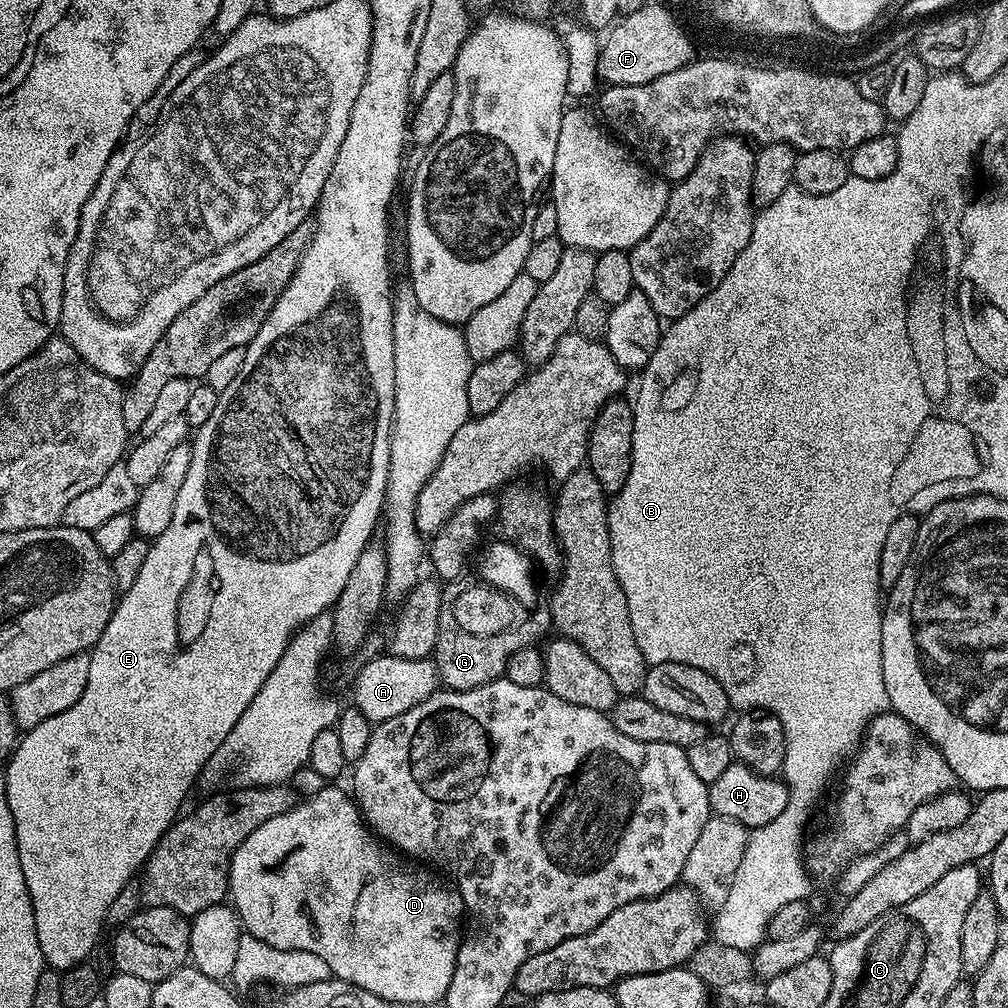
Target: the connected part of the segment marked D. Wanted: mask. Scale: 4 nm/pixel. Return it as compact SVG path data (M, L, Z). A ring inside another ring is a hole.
M336 786L320 787L324 788L318 789L309 800L301 799L293 808L286 810L286 814L270 818L268 828L272 828L272 836L260 836L260 832L254 830L256 836L250 834L250 838L246 838L246 842L242 842L238 850L234 850L228 871L228 896L232 908L240 918L243 931L266 942L266 946L274 946L278 950L306 950L310 954L318 954L318 958L322 958L322 962L330 966L335 979L353 984L355 988L370 990L370 994L378 994L378 998L391 1000L393 1005L432 1004L435 1000L443 1001L450 986L450 978L454 978L454 962L462 939L462 917L466 912L459 891L452 886L447 888L442 881L435 880L427 872L427 867L409 862L399 851L393 850L381 840L365 824L355 799L347 791L344 793L340 788L332 788Z

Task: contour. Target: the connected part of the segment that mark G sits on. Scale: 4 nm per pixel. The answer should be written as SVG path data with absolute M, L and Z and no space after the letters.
M445 607L440 615L440 629L444 631L444 640L437 645L434 653L439 683L445 689L465 692L491 680L501 679L510 662L510 654L539 645L541 643L539 640L543 641L549 635L548 628L550 632L553 627L551 611L538 611L533 611L531 613L533 616L529 620L521 619L506 632L494 634L492 637L480 637L478 634L470 634L459 629L455 623L451 624L450 610Z

